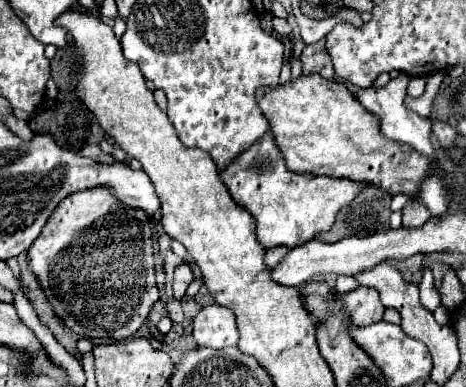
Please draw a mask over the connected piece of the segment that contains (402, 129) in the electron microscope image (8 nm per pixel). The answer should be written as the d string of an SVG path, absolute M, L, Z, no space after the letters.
M400 74L398 78L390 80L384 88L362 88L356 92L356 98L362 102L362 106L374 114L378 114L380 118L380 130L386 138L390 140L396 140L396 142L402 142L402 144L408 144L412 146L416 152L428 156L428 158L434 158L434 148L428 140L430 136L430 122L418 114L414 114L412 110L408 110L404 106L404 98L406 98L406 84L408 84L408 76L406 74Z

